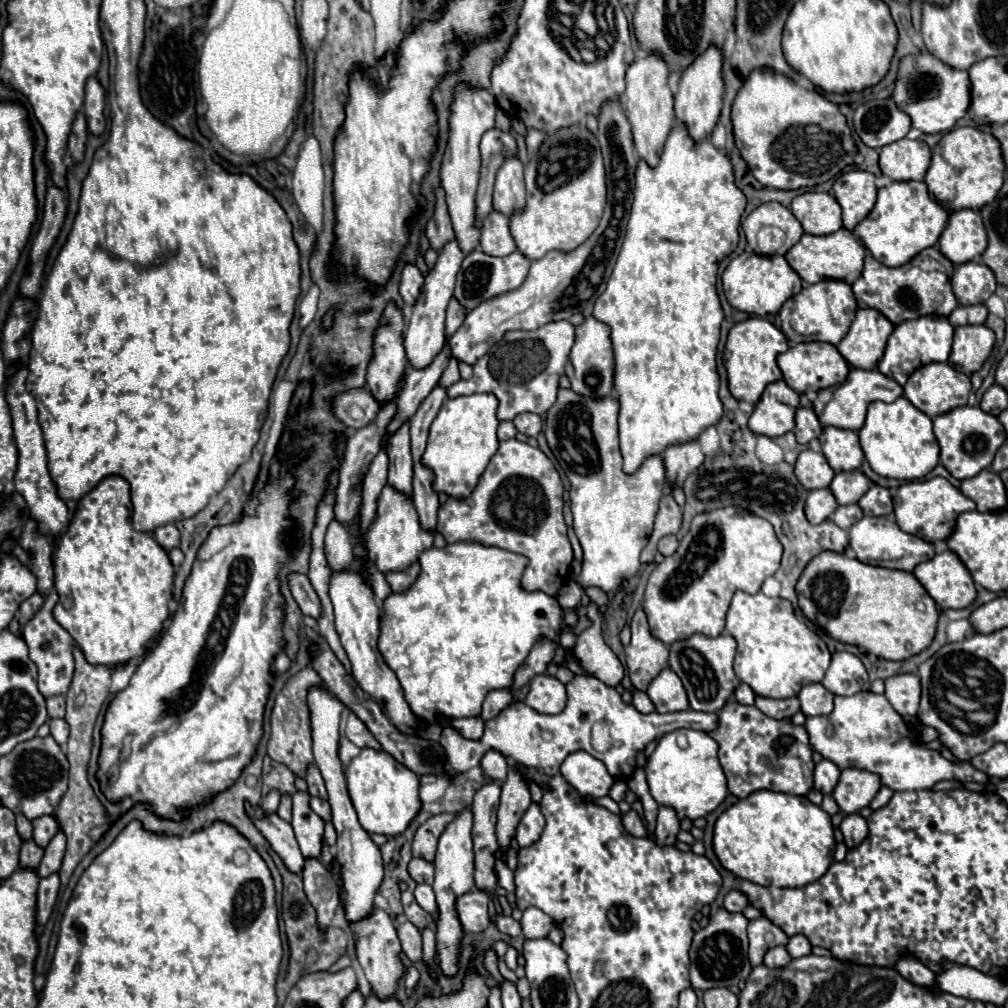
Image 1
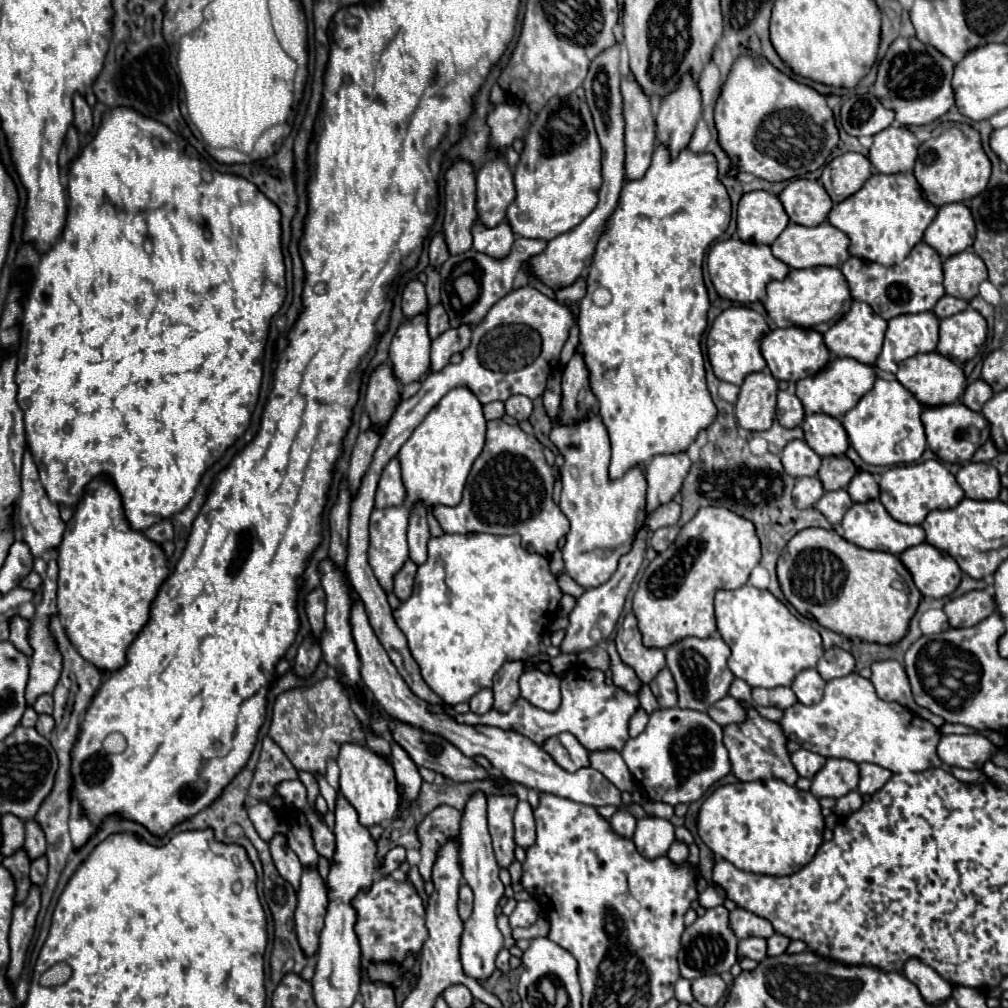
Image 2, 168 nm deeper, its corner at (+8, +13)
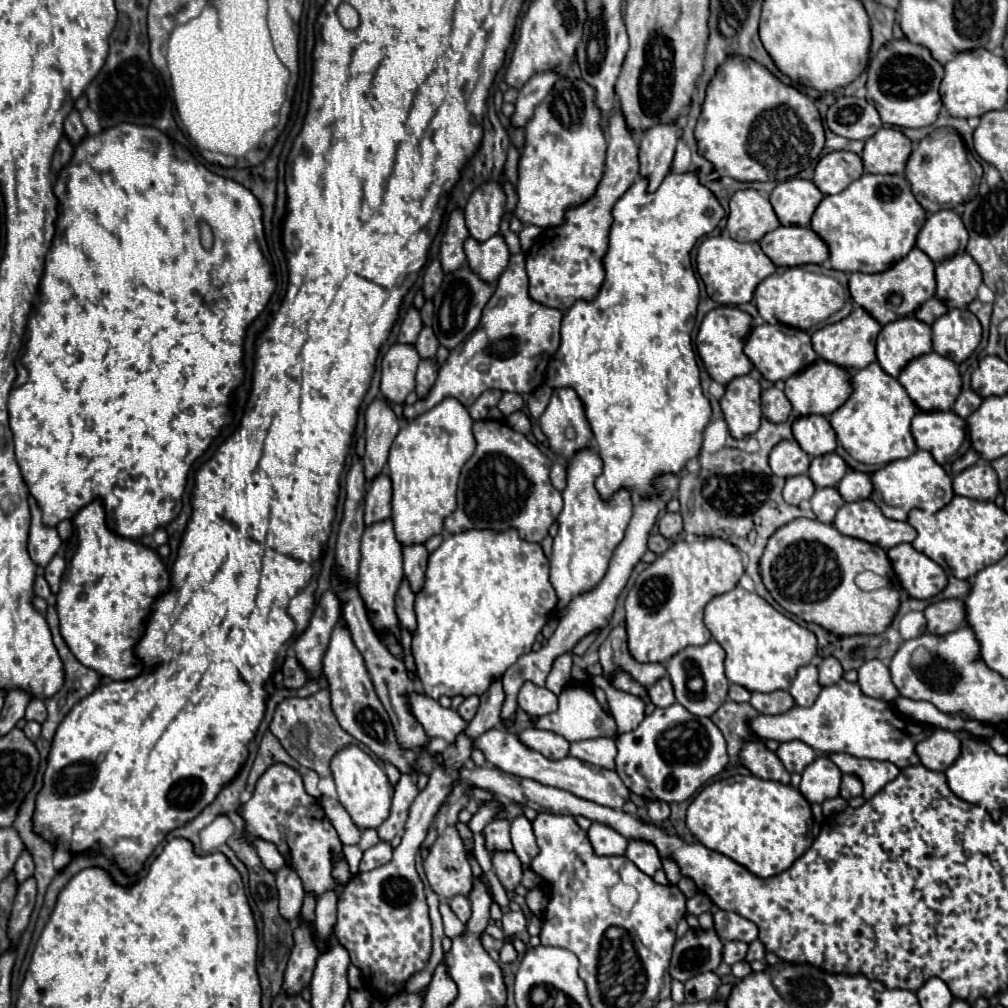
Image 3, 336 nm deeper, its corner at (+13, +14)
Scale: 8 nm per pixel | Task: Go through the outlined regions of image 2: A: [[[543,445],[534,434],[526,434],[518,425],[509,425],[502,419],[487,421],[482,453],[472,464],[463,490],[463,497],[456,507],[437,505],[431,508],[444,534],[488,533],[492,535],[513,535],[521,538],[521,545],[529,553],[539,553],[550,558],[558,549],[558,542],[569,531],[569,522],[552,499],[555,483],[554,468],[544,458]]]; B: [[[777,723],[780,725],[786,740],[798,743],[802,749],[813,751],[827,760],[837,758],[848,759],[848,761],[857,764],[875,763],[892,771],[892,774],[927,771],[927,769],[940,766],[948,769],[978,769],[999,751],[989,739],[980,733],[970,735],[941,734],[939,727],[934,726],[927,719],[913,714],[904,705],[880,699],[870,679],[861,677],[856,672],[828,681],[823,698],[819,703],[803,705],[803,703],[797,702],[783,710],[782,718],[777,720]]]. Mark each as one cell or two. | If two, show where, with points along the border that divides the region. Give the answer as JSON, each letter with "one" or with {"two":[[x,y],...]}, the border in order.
{"A":"one","B":{"two":[[941,734],[936,746],[936,753],[943,765]]}}

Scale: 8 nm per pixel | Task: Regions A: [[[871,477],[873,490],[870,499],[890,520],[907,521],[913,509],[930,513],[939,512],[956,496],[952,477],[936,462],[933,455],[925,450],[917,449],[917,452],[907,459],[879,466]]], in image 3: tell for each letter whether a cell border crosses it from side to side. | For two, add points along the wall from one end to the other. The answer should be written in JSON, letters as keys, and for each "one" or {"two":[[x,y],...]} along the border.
{"A":"one"}

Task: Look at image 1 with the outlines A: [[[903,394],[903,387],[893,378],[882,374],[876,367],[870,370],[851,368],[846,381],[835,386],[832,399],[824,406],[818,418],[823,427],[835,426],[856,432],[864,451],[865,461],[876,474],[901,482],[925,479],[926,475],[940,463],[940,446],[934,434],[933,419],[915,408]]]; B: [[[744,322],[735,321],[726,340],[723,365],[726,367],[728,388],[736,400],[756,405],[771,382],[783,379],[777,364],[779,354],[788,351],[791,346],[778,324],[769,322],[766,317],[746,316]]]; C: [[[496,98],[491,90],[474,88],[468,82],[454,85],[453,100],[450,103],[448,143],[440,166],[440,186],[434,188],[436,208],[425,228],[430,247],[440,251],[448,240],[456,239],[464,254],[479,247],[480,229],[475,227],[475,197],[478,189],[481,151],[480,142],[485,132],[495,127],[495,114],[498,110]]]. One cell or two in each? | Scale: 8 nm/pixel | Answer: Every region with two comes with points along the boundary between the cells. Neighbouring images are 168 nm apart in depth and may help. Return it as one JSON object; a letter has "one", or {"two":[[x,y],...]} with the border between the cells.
{"A":{"two":[[902,396],[900,395],[889,402],[873,401],[866,408],[863,424],[857,432]]},"B":"one","C":{"two":[[441,184],[448,211],[454,238]]}}

